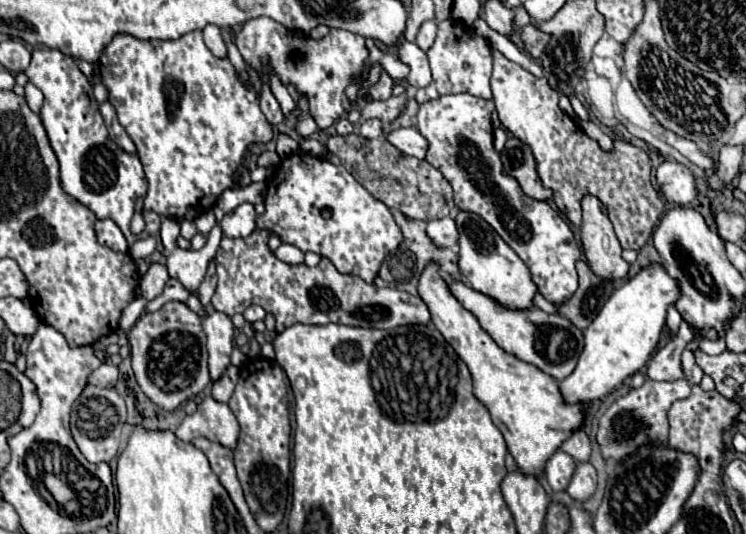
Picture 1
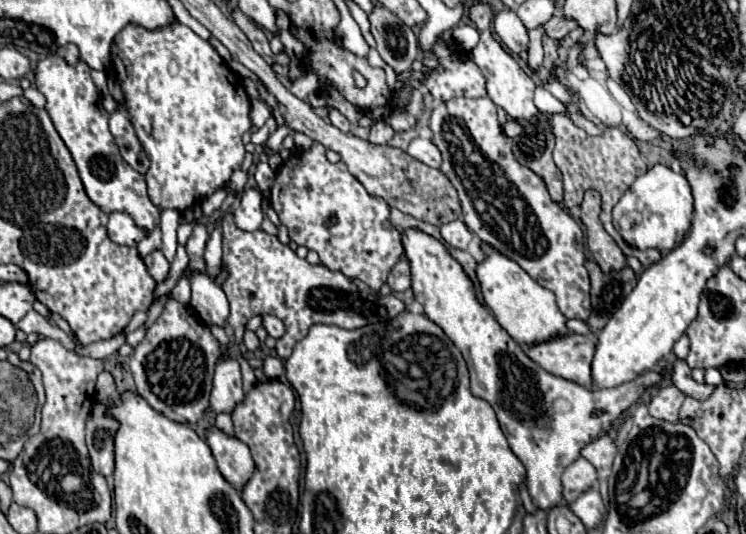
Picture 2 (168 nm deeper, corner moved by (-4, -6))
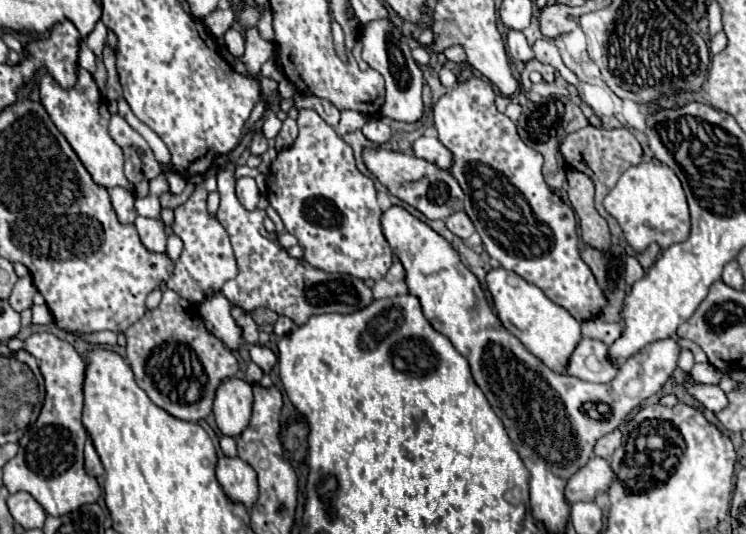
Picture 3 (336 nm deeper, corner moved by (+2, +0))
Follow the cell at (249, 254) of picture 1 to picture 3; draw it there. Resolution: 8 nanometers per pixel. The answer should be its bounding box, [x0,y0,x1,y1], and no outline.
[216,161,374,327]

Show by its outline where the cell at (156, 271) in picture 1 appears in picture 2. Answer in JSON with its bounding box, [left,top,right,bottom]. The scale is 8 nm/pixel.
[144,251,170,283]

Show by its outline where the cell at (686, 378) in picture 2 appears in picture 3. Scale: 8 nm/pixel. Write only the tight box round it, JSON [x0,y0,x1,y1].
[684,375,728,411]

